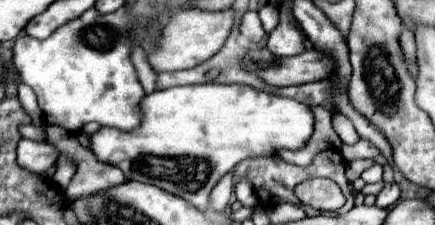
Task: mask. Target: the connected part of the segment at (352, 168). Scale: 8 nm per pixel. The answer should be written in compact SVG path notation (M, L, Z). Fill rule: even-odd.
M359 159L349 162L346 167L346 177L349 181L355 181L355 179L360 178L361 173L365 169L369 169L371 165L375 165L375 161L371 159Z

